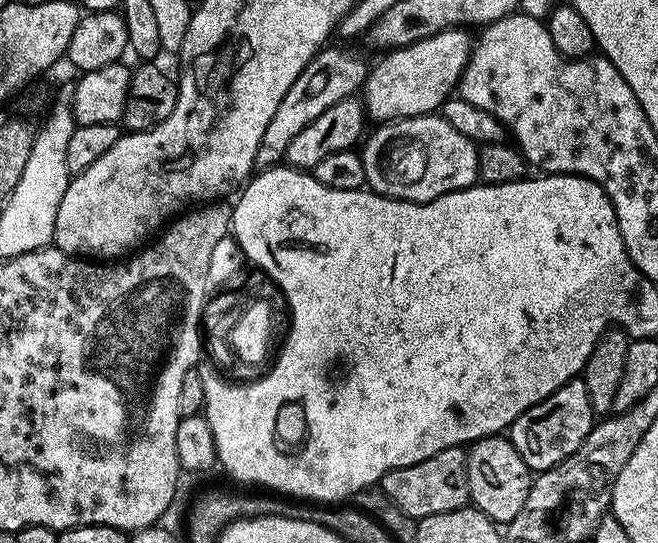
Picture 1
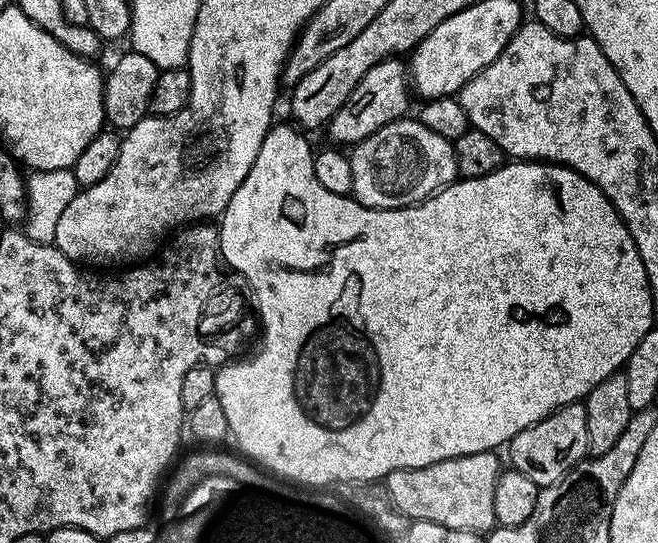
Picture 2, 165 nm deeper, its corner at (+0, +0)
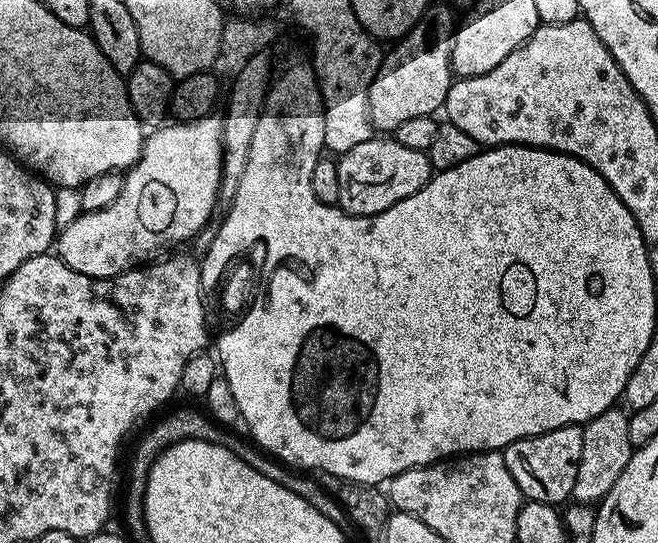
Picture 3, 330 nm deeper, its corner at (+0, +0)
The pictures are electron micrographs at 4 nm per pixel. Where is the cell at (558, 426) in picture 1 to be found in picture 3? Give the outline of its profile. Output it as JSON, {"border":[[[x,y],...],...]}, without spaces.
{"border":[[[571,424],[537,436],[527,436],[503,448],[506,470],[510,470],[514,482],[518,482],[521,497],[557,506],[571,497],[578,478],[578,458],[582,458],[583,433],[581,425]]]}

